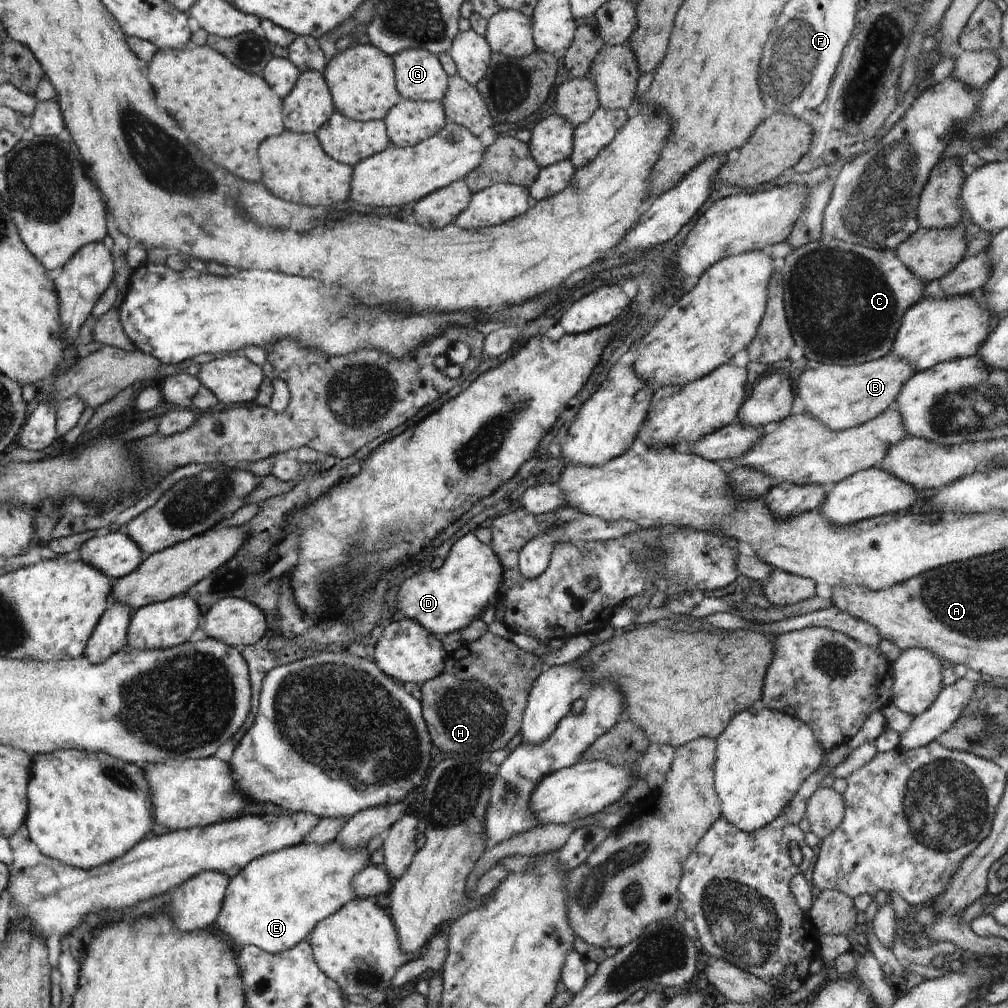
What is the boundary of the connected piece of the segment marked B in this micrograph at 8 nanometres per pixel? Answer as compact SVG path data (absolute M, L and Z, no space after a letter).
M890 355L860 365L824 365L805 370L793 385L793 398L800 399L804 412L816 418L824 428L834 432L848 430L873 420L894 407L896 396L908 378L915 374L912 364L898 356Z

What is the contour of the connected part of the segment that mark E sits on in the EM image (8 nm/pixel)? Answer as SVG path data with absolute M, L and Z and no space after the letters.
M334 841L326 846L301 843L264 854L230 879L215 926L241 948L252 945L268 954L280 954L307 940L318 922L357 899L352 880L370 864L367 848L344 848Z

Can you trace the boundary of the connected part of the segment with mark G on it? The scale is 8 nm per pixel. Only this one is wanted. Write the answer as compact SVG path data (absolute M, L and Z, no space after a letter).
M423 49L400 50L392 57L395 86L403 99L442 101L449 77L438 58Z

